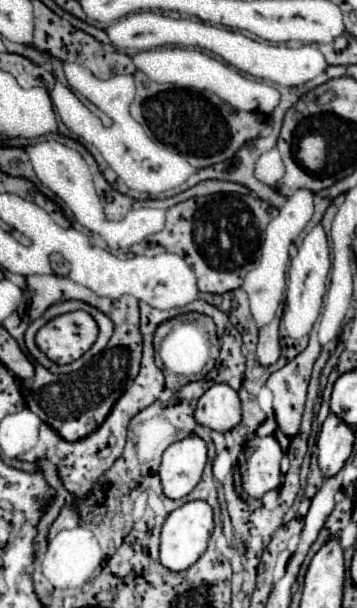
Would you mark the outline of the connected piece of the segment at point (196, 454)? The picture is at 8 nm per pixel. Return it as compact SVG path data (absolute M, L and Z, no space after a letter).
M196 434L170 444L164 450L162 464L158 470L164 494L168 498L182 498L190 494L192 488L200 482L206 460L206 442Z

